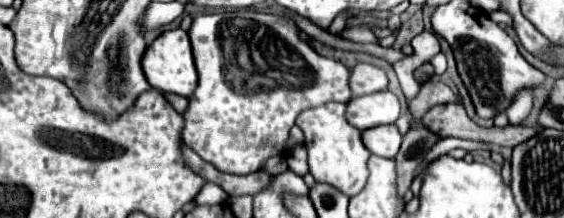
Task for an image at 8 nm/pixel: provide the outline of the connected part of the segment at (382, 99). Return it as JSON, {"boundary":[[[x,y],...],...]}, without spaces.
{"boundary":[[[388,90],[368,96],[356,96],[346,104],[346,108],[348,122],[360,130],[368,130],[380,124],[394,124],[400,116],[400,102]]]}

